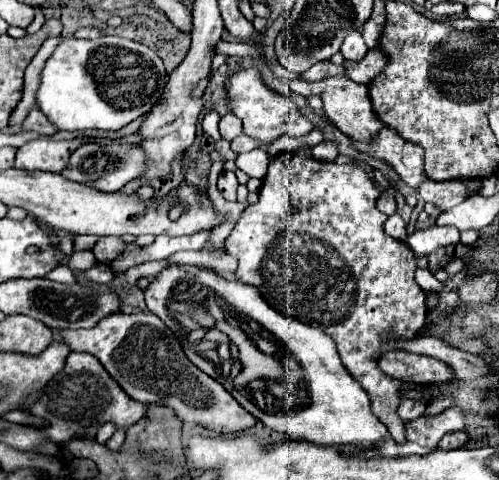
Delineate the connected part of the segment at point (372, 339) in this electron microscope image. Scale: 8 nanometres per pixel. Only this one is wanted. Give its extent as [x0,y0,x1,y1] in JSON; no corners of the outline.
[225,148,429,442]

